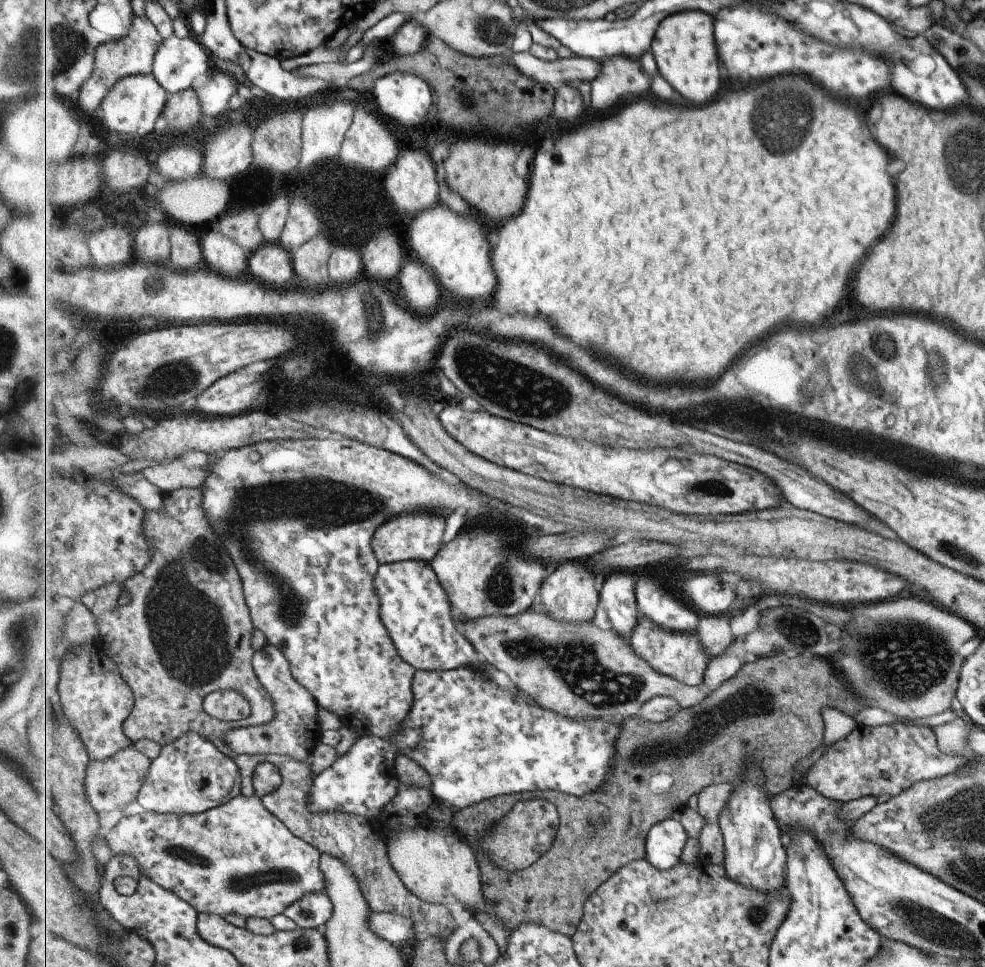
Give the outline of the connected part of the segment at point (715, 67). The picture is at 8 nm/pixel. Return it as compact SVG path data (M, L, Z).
M703 10L675 12L658 25L652 42L657 71L681 94L695 104L707 104L717 98L723 84L722 57L715 40L715 18Z

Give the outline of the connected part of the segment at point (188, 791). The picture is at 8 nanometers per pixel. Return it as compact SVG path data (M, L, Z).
M187 732L179 740L162 747L159 758L152 762L150 779L143 784L142 791L139 792L138 802L149 812L189 816L203 814L213 810L213 808L223 806L223 804L227 804L241 795L242 772L239 770L238 764L235 764L235 761L227 756L218 745L203 738L198 732Z

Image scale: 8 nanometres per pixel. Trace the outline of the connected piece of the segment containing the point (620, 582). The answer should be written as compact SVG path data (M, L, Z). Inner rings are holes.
M624 571L608 573L603 582L601 602L604 612L612 630L625 639L629 639L644 616L637 600L637 585L637 578Z

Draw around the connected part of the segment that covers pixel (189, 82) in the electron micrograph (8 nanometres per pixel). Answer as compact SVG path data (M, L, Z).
M198 38L164 39L154 60L154 74L170 95L193 86L195 78L208 74L210 53Z

